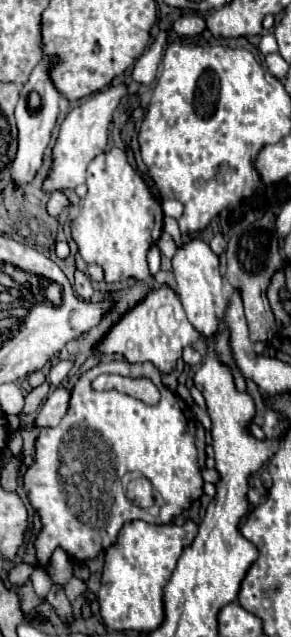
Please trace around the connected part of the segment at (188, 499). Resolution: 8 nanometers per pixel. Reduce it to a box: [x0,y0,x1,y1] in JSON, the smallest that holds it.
[24,361,204,567]

